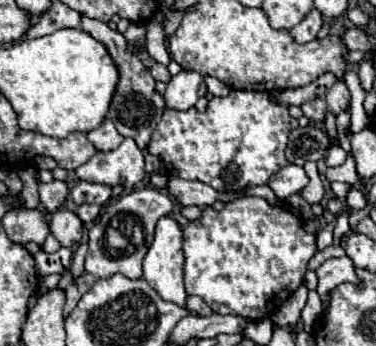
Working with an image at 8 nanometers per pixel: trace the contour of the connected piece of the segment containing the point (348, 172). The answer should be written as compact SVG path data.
M348 153L346 161L343 165L337 167L329 167L326 170L326 178L330 181L345 182L350 185L355 184L358 180L356 172L355 160L352 153Z

